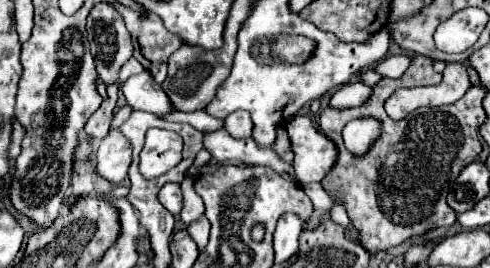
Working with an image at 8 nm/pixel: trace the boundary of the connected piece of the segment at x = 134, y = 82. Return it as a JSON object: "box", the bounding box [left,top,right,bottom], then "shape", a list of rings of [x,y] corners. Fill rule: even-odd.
{"box":[121,70,173,114],"shape":[[[147,70],[131,76],[125,84],[121,84],[121,92],[133,110],[143,110],[151,114],[165,114],[173,110],[167,94]]]}

